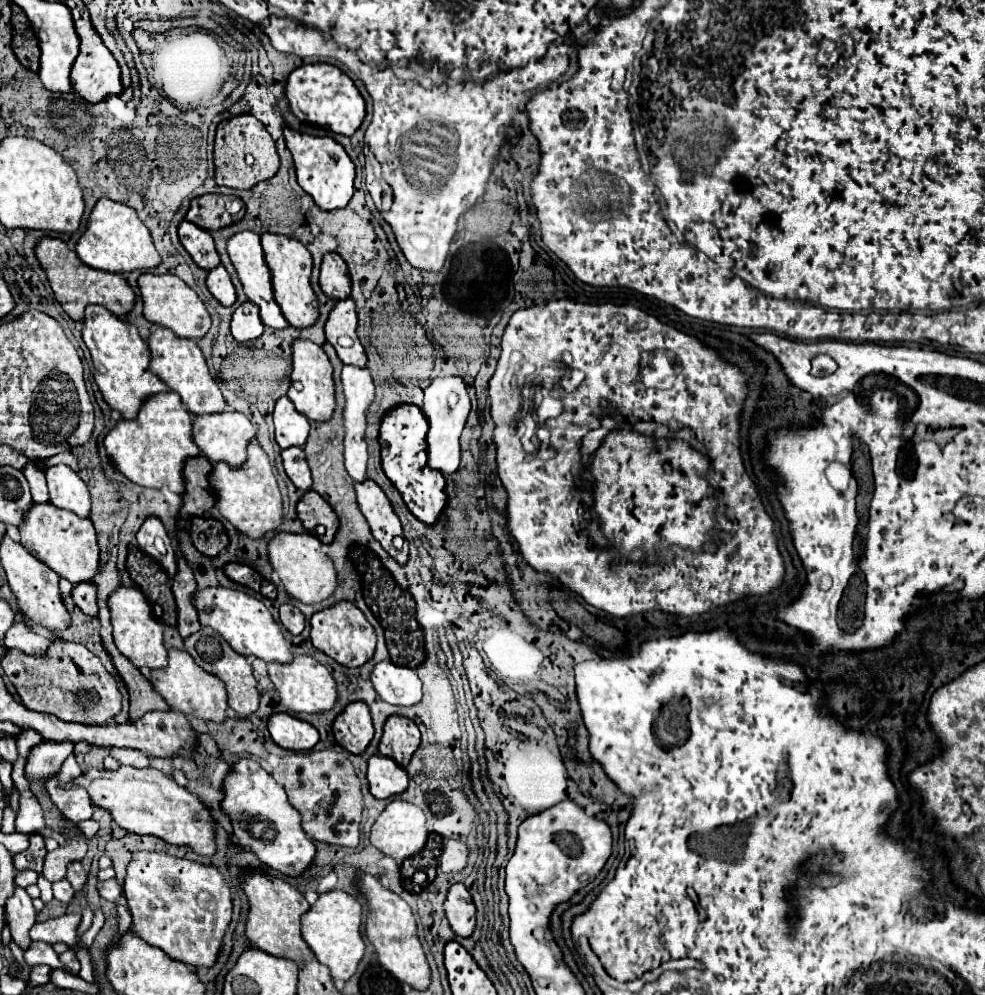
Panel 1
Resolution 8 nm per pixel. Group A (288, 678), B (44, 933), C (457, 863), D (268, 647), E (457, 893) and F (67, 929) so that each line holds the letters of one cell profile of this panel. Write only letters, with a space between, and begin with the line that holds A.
A
B F
C
D
E

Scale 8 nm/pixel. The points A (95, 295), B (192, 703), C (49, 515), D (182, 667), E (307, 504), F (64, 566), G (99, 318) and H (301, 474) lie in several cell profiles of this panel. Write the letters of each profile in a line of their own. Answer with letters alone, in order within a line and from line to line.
A
B D
C F
E
G
H

